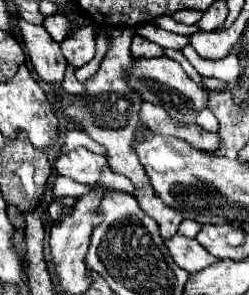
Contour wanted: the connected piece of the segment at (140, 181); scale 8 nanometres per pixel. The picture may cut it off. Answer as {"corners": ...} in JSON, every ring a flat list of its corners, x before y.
{"corners":[[107,29,109,37,111,37,111,45,109,45,109,53,101,63,101,69,97,71,97,75,93,79,89,79,85,83,87,93,79,99,69,99,59,97,63,103,63,115,67,117,67,121,71,123,71,127,83,127,83,131,87,135,91,135,91,139,95,139,97,143,101,143,107,149,107,163,115,173,121,173,125,177,131,179,135,191,133,195,139,201,141,209,147,211,161,227,161,235,164,239,168,239,178,231,178,227,183,221,183,216,173,209,169,209,167,205,163,205,163,201,157,197,151,186,149,179,145,173,139,159,135,157,131,145,133,145,133,137,137,135,139,129,139,109,143,105,143,97,139,97,139,93,135,93,133,89,129,89,127,85,127,69,131,69,131,65,135,63,131,59,131,39,135,29]]}

